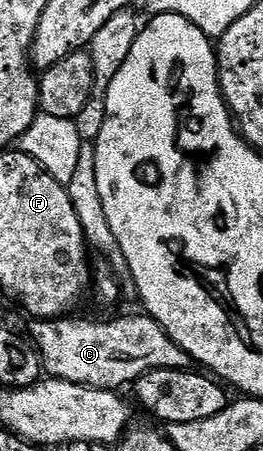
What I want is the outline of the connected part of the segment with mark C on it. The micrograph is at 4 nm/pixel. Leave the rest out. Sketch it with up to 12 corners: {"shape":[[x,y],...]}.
{"shape":[[144,312],[37,320],[48,377],[100,390],[189,354]]}

